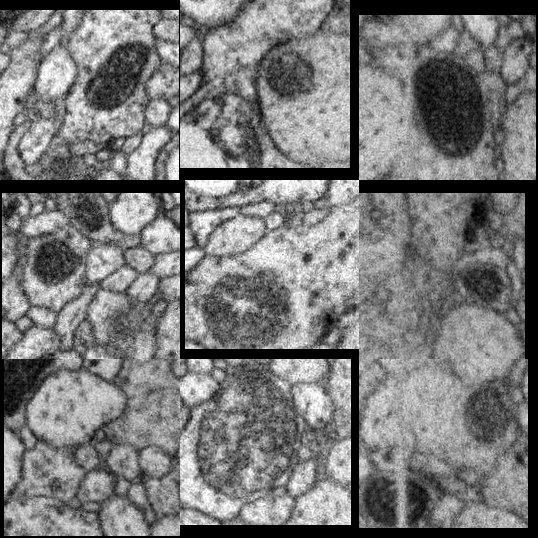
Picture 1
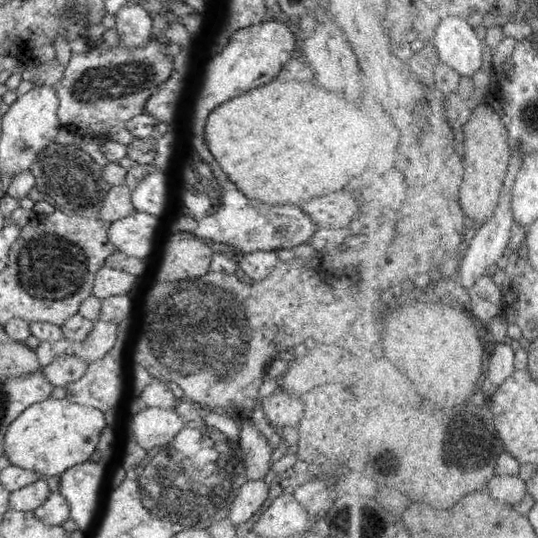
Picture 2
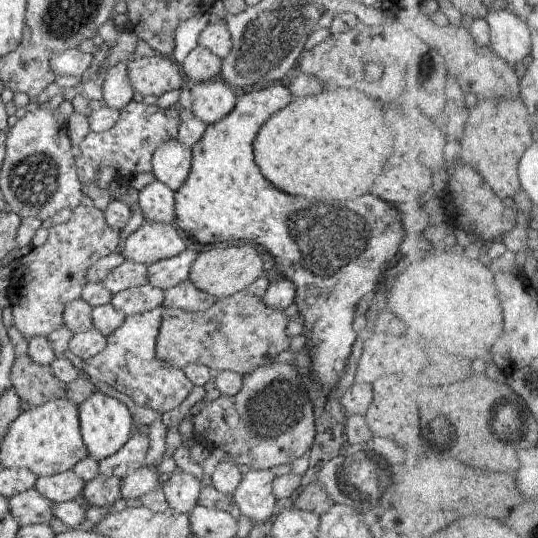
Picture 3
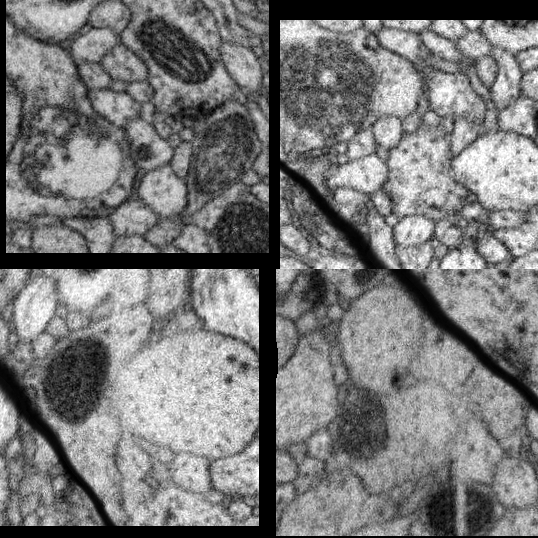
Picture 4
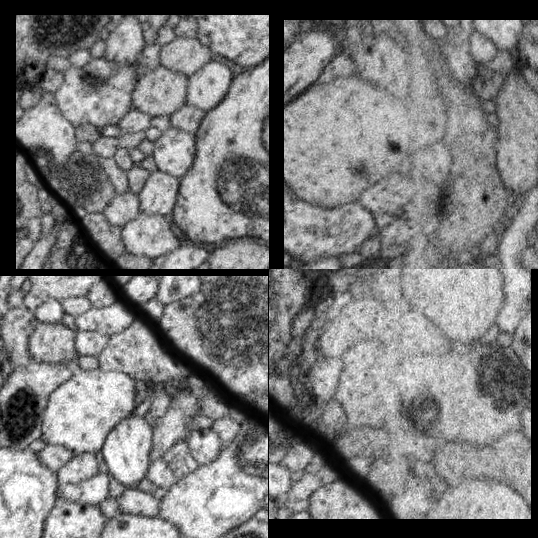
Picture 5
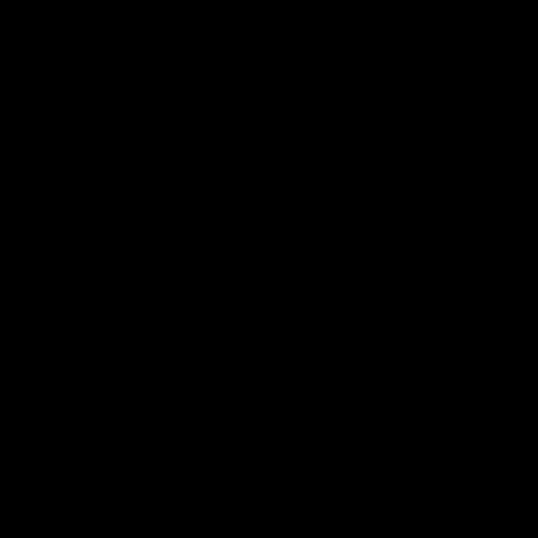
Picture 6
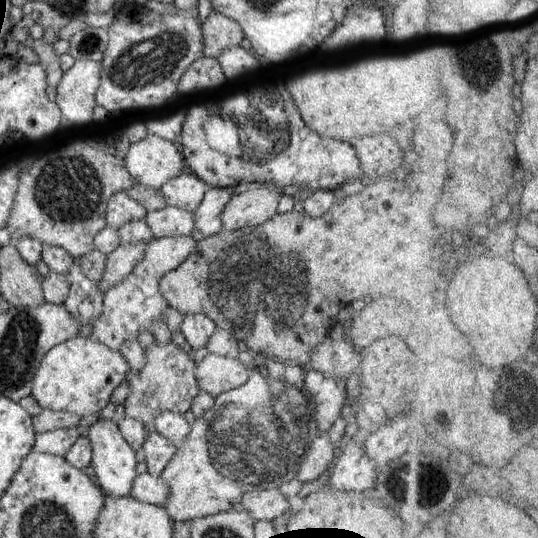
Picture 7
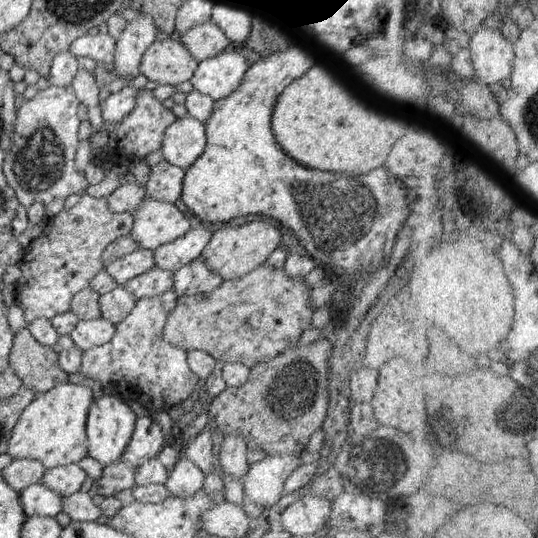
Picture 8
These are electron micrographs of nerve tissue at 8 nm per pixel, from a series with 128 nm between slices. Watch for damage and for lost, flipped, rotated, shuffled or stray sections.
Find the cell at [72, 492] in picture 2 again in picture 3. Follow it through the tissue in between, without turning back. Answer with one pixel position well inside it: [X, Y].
[106, 425]

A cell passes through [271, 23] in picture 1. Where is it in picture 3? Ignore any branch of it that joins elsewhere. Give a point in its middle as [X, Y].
[333, 253]

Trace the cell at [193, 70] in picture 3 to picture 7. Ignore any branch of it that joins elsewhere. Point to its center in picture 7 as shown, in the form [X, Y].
[221, 33]

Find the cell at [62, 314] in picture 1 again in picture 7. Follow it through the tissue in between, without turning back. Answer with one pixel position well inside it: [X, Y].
[85, 303]

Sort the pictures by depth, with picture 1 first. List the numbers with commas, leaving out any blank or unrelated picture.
1, 4, 7, 2, 5, 8, 3

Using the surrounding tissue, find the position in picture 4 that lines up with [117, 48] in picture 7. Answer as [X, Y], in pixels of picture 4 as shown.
[210, 41]

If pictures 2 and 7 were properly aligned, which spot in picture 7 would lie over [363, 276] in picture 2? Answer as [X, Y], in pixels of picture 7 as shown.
[419, 224]

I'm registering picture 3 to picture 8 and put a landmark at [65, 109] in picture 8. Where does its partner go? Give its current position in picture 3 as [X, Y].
[58, 121]

